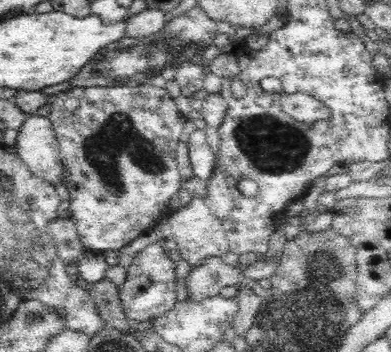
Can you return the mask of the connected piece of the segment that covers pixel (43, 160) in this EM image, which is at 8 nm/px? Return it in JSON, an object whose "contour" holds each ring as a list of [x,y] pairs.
{"contour":[[[29,115],[21,125],[16,137],[16,154],[29,167],[29,172],[55,186],[63,184],[62,174],[65,172],[61,162],[59,143],[54,135],[54,128],[47,117],[43,115]]]}

